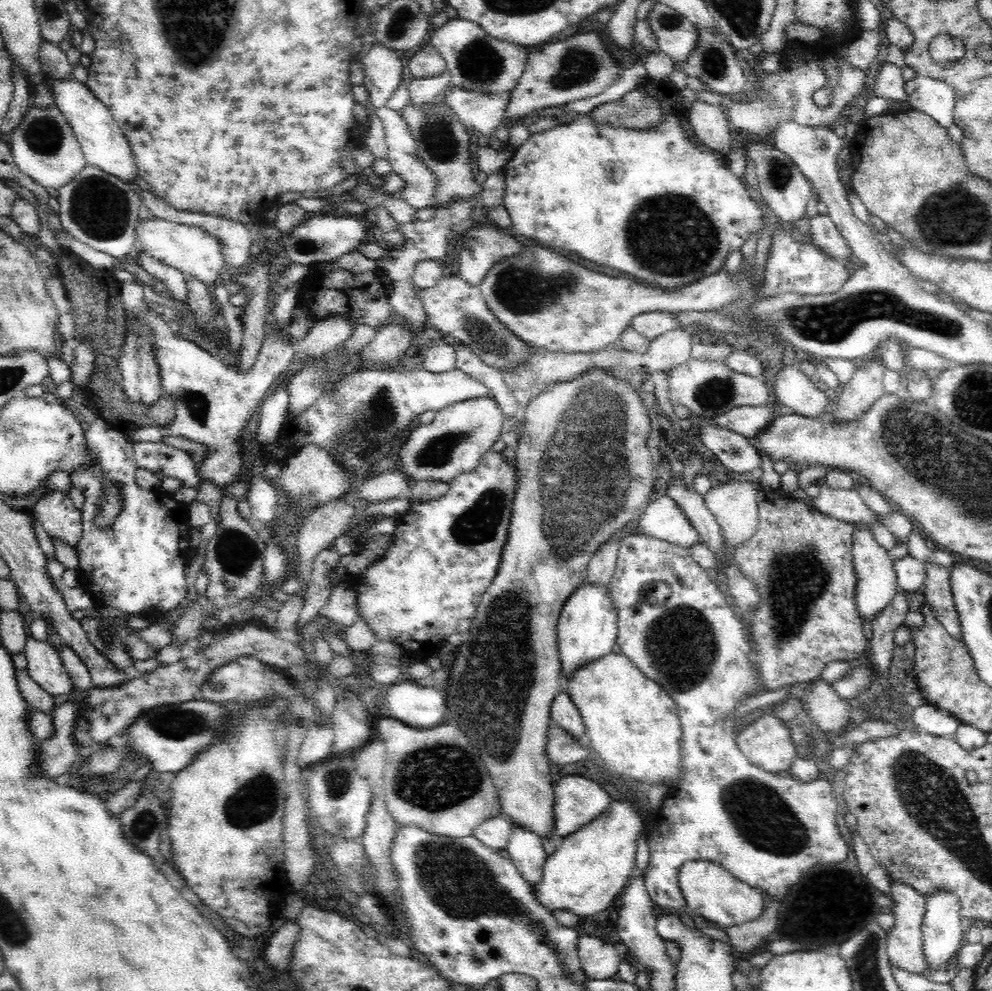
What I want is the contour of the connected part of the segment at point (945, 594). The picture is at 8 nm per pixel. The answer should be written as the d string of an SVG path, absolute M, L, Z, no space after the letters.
M928 561L926 567L926 586L923 590L925 602L935 617L952 637L962 639L963 634L951 591L951 572L938 562Z

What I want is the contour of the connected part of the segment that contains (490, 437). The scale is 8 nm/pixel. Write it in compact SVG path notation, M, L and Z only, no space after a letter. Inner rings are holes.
M484 396L464 402L456 402L446 408L435 411L435 417L429 424L420 423L412 428L398 454L398 472L403 472L411 484L436 480L449 482L464 472L472 472L478 466L484 454L488 454L499 440L502 430L503 414L495 398Z

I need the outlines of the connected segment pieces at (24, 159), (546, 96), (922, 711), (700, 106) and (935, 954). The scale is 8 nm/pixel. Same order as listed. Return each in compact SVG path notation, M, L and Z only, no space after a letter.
M56 104L46 108L30 106L8 143L18 168L44 188L59 189L88 166L73 128Z
M594 32L576 34L562 42L540 46L538 52L529 53L524 72L512 90L504 120L596 96L618 80L624 71L619 64L606 49L600 35Z
M931 703L916 707L913 711L913 720L916 724L917 734L937 734L940 732L956 732L961 722L941 708L936 708Z
M696 101L690 112L690 122L699 140L709 148L728 155L732 148L734 131L720 106L712 106Z
M934 890L926 900L926 913L922 924L923 956L925 956L925 970L941 969L942 964L954 961L956 953L964 944L962 941L962 917L960 917L959 898L949 890Z

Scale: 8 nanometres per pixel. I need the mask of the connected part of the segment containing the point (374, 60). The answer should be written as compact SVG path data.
M382 43L374 44L361 58L361 62L364 64L365 74L363 85L368 91L372 111L386 107L398 84L408 78L404 74L406 62L395 53L394 49Z

